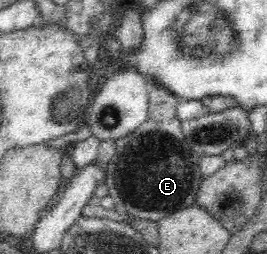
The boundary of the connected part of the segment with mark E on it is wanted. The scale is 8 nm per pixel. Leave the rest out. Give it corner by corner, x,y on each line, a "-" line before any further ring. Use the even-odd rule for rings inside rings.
154,79
147,82
147,91
149,96
147,121
141,123
135,131
118,138
115,155
107,165
106,185
110,197
117,204
118,211
128,217
155,222
183,207
194,205
205,177
198,167
197,156
189,152
183,142
181,120
176,114
177,104
181,101
180,97
158,85

